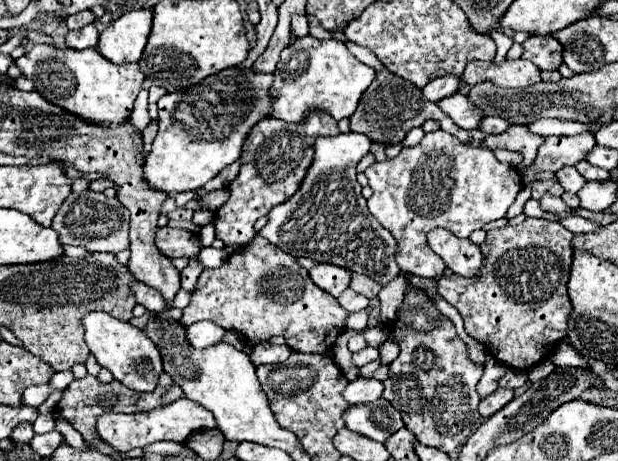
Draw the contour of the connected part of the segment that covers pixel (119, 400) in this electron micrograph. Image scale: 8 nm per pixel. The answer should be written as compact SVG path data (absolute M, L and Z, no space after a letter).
M85 375L83 379L75 379L69 383L69 387L63 391L61 401L57 403L57 411L61 409L61 419L69 421L83 437L87 443L93 443L99 435L95 431L95 417L105 413L105 411L117 411L117 413L137 413L137 411L145 411L145 409L153 409L159 405L167 405L173 403L177 399L183 397L183 391L179 385L169 385L169 387L157 387L151 393L135 393L127 387L123 387L119 381L113 383L99 383L93 375Z

